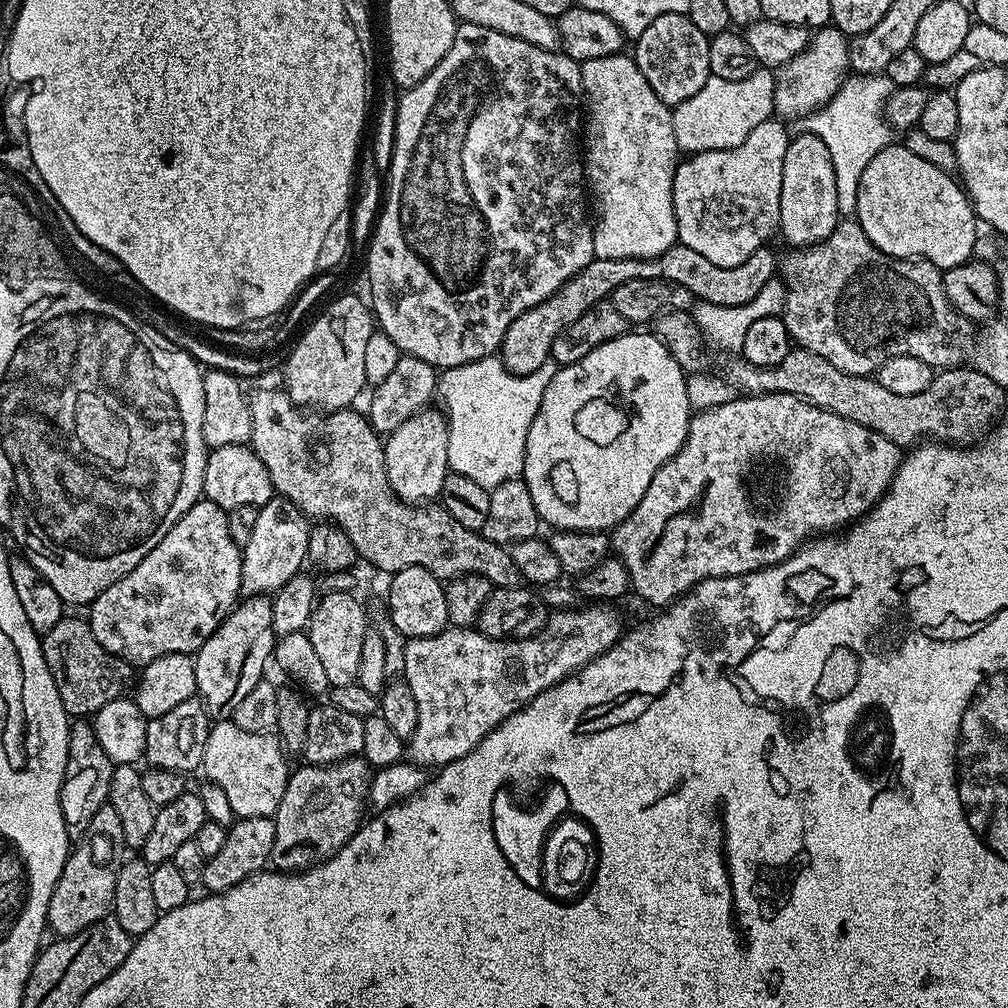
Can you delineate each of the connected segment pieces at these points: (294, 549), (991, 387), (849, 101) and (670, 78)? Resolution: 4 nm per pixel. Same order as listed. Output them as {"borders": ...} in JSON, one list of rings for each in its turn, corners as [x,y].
{"borders":[[[[273,495],[270,502],[261,504],[258,523],[250,537],[250,542],[242,549],[242,582],[240,591],[245,597],[261,594],[275,594],[290,578],[301,571],[308,560],[308,539],[311,536],[309,517],[303,510],[291,504],[283,496]]],[[[799,346],[793,347],[792,351],[786,354],[786,358],[782,358],[782,362],[778,366],[755,368],[743,358],[737,360],[737,364],[729,372],[726,372],[726,376],[741,393],[750,396],[765,396],[771,392],[785,392],[791,396],[801,396],[808,404],[818,406],[822,410],[830,410],[850,422],[858,422],[858,426],[866,426],[870,430],[882,434],[882,438],[899,444],[904,450],[911,449],[913,445],[925,438],[932,442],[943,442],[953,446],[971,446],[988,435],[990,429],[999,421],[1005,411],[1006,389],[998,386],[998,382],[994,382],[994,378],[986,378],[986,374],[982,374],[974,366],[957,366],[937,371],[933,375],[930,386],[926,386],[926,390],[922,390],[922,394],[893,394],[872,376],[846,374],[842,370],[830,366],[830,362],[826,362],[826,358],[818,358],[818,354]]],[[[887,74],[874,76],[849,75],[844,85],[835,92],[828,104],[806,118],[806,131],[826,142],[830,162],[834,162],[834,186],[838,186],[838,210],[841,214],[856,211],[858,182],[862,170],[870,166],[870,158],[886,145],[893,143],[894,129],[884,117],[884,102],[892,97],[894,85]]],[[[670,10],[654,18],[654,22],[650,22],[650,26],[646,26],[646,30],[635,37],[634,59],[638,70],[642,70],[646,82],[650,82],[650,90],[654,90],[654,94],[658,94],[664,104],[675,106],[686,102],[686,98],[694,98],[694,94],[706,86],[712,75],[709,39],[680,10]]]]}

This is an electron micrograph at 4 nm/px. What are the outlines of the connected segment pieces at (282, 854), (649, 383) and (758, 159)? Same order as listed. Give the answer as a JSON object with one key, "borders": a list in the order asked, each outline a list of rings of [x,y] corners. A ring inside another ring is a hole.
{"borders":[[[[360,756],[340,760],[337,764],[305,763],[291,773],[274,817],[276,837],[271,867],[277,872],[295,872],[312,868],[346,846],[365,819],[368,786],[373,769]]],[[[629,330],[624,336],[614,338],[586,354],[573,364],[557,367],[554,378],[550,378],[550,386],[546,386],[546,394],[542,394],[542,406],[538,406],[538,414],[534,414],[534,422],[530,422],[530,434],[526,434],[526,450],[524,451],[524,470],[522,478],[530,490],[530,498],[534,498],[534,510],[538,510],[541,521],[549,524],[549,529],[561,532],[608,532],[615,530],[621,522],[630,515],[642,502],[642,494],[646,494],[646,486],[650,486],[650,478],[658,474],[658,470],[667,460],[674,458],[688,437],[688,421],[690,409],[688,406],[688,385],[683,368],[674,362],[670,350],[659,338],[648,330]]],[[[773,118],[762,122],[762,126],[754,126],[746,138],[738,146],[730,150],[710,150],[709,152],[697,152],[681,159],[676,165],[674,174],[674,186],[672,187],[672,201],[674,202],[674,214],[676,215],[676,234],[679,243],[690,246],[697,254],[702,254],[702,258],[707,258],[709,262],[714,262],[714,266],[742,266],[746,258],[750,258],[759,248],[765,247],[769,243],[768,239],[777,235],[780,226],[780,199],[782,198],[782,162],[786,158],[786,146],[790,139],[789,133],[784,133],[784,124],[779,118]]]]}

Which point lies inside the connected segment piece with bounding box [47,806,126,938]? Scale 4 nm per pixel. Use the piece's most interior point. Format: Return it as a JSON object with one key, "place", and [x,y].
{"place":[84,893]}

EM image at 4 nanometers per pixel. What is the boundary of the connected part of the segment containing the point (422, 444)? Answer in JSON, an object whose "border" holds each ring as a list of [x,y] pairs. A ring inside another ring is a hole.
{"border":[[[425,410],[414,414],[398,430],[387,433],[384,440],[386,474],[392,492],[407,504],[417,506],[437,499],[448,473],[448,422],[443,411]]]}

